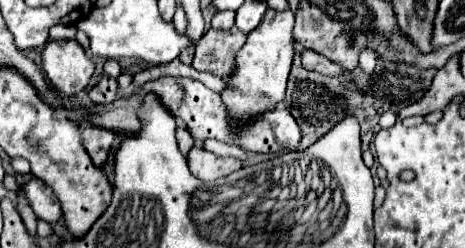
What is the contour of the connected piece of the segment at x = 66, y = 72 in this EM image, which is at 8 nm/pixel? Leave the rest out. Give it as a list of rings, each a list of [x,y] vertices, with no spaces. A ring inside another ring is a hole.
[[[51,40],[45,44],[41,58],[45,76],[63,96],[83,92],[95,72],[95,62],[87,58],[77,40]]]

